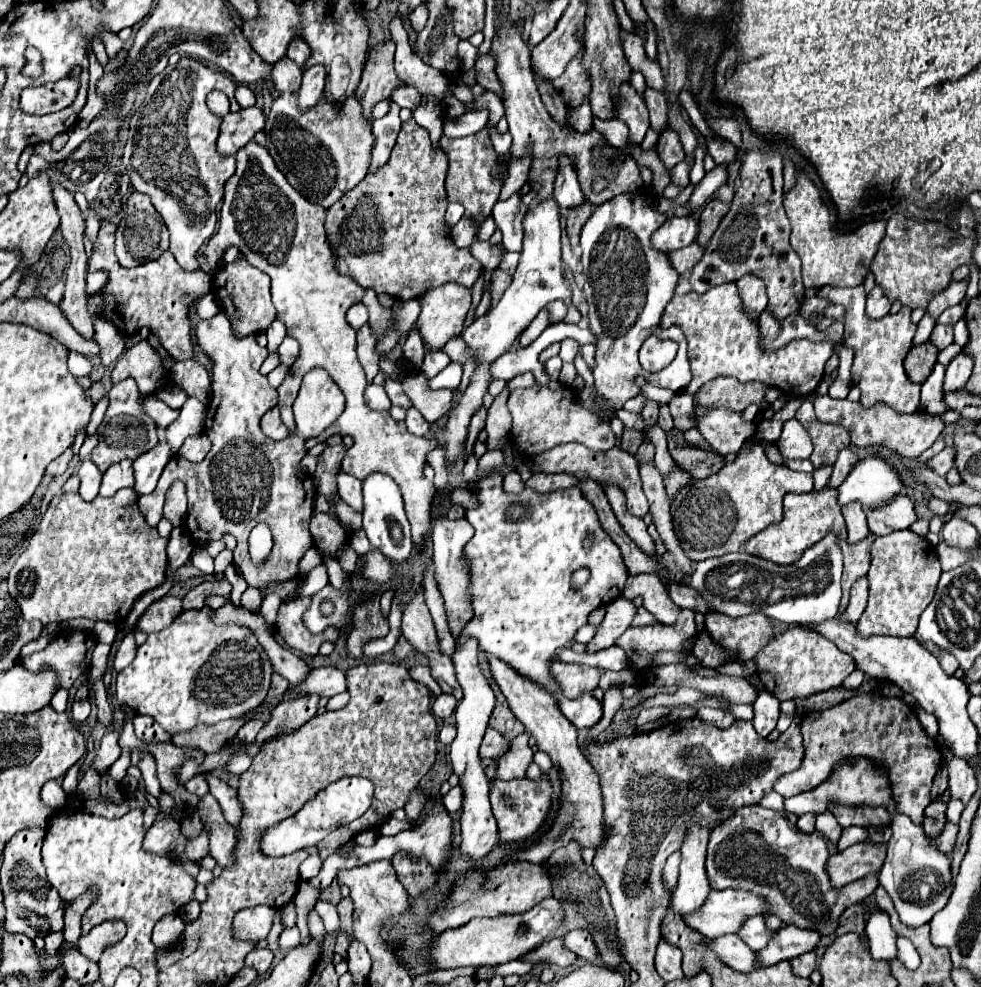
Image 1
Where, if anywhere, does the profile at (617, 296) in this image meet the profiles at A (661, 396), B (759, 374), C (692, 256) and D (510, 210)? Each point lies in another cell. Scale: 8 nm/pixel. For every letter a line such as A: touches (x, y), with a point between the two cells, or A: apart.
A: touches (650, 383)
B: touches (684, 336)
C: touches (674, 265)
D: apart

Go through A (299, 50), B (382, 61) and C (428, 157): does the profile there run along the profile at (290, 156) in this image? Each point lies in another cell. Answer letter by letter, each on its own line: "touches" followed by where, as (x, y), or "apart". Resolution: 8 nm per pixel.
A: touches (293, 61)
B: touches (362, 107)
C: touches (347, 190)

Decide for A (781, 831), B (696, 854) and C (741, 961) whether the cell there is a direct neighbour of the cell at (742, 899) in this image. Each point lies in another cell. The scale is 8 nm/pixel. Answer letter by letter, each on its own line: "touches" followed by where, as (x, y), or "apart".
A: touches (748, 890)
B: touches (699, 908)
C: touches (723, 935)

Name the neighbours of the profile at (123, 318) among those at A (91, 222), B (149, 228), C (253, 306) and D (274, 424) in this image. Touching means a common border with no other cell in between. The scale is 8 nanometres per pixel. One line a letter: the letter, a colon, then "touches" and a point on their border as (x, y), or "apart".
A: touches (98, 232)
B: touches (117, 258)
C: touches (210, 283)
D: apart

